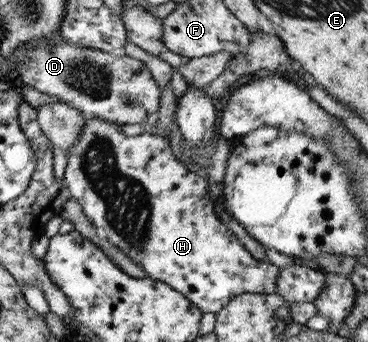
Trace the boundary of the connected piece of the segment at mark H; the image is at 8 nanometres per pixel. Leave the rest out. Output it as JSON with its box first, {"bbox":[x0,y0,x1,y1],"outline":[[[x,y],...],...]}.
{"bbox":[64,116,279,313],"outline":[[[95,116],[85,117],[85,124],[79,130],[75,144],[69,148],[67,161],[64,169],[64,185],[68,195],[81,206],[83,213],[89,218],[89,221],[99,229],[102,236],[125,254],[131,261],[135,262],[142,270],[147,272],[147,277],[155,281],[166,283],[171,289],[178,291],[185,296],[194,306],[199,308],[202,313],[215,313],[223,308],[225,304],[240,293],[260,293],[271,294],[275,291],[275,280],[279,275],[279,268],[267,263],[260,262],[245,250],[243,244],[235,237],[232,231],[219,221],[217,214],[213,212],[214,197],[209,194],[208,181],[205,177],[190,172],[179,163],[171,154],[170,145],[167,139],[163,139],[153,133],[145,132],[141,135],[126,136],[119,130],[119,123],[111,120],[97,118]]]}

